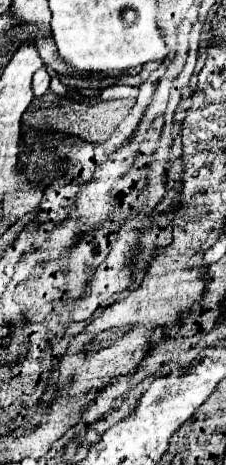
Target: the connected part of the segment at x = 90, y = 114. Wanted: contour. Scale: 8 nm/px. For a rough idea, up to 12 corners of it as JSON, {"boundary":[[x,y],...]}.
{"boundary":[[49,90],[23,114],[37,130],[105,142],[135,100],[81,104]]}

